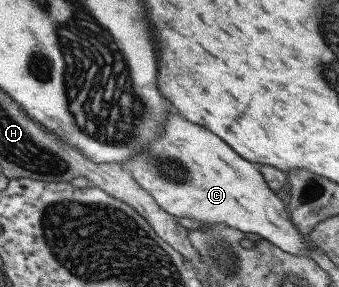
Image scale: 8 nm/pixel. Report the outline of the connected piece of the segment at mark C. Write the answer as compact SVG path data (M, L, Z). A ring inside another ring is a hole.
M169 116L165 128L167 130L163 132L163 138L155 142L149 152L139 154L125 164L135 182L155 199L155 203L162 210L175 218L222 225L243 234L256 234L282 252L297 256L307 255L309 248L314 245L309 238L303 238L299 234L299 230L290 220L290 215L285 212L281 200L267 186L255 163L243 160L236 152L231 152L231 148L227 148L227 144L223 144L215 134L199 128L197 124L181 120L179 116Z

